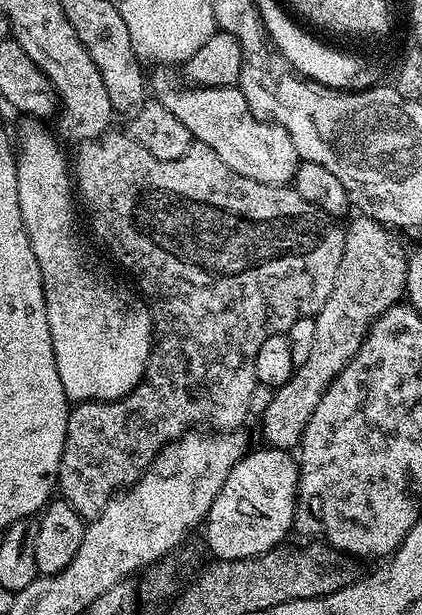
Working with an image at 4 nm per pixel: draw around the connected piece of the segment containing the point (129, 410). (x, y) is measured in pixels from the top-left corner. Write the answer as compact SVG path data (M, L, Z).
M109 131L102 134L100 137L94 138L92 141L83 142L79 146L80 149L76 153L76 161L74 157L74 189L78 194L79 200L82 202L82 209L88 212L88 221L92 224L94 232L100 236L100 241L106 248L112 252L112 257L124 269L129 269L132 272L132 277L135 288L146 298L147 304L152 310L154 318L154 344L152 346L152 357L148 361L148 370L144 373L144 380L137 385L133 393L128 394L127 397L119 401L82 401L71 406L68 414L68 422L66 423L66 439L64 440L64 450L62 451L62 459L60 460L60 472L58 474L58 489L63 500L68 502L68 505L74 511L80 513L80 516L85 519L94 519L106 507L106 503L111 497L125 489L130 485L135 485L141 477L144 476L145 471L152 466L152 460L160 454L160 450L165 445L178 440L183 437L185 433L195 430L197 427L211 427L216 431L236 431L241 428L240 424L250 417L248 408L250 407L250 395L254 395L254 387L257 385L257 379L254 375L254 359L258 356L258 347L262 347L262 343L266 343L266 339L270 339L270 335L278 335L279 333L287 334L290 327L294 327L294 323L298 323L298 319L303 317L315 317L316 313L326 303L326 299L330 299L330 291L334 291L334 279L338 275L338 267L342 263L342 251L344 250L344 230L343 224L337 223L333 218L329 217L327 213L317 209L315 205L311 205L306 199L302 199L302 195L296 193L295 188L288 185L267 185L266 183L258 183L254 179L246 179L246 175L238 175L238 171L230 171L230 167L226 167L226 163L222 163L222 159L218 159L218 155L210 147L194 143L186 151L186 155L182 155L173 161L163 161L162 159L154 159L154 155L150 155L150 151L146 151L146 147L142 147L130 136L127 132L115 133Z

